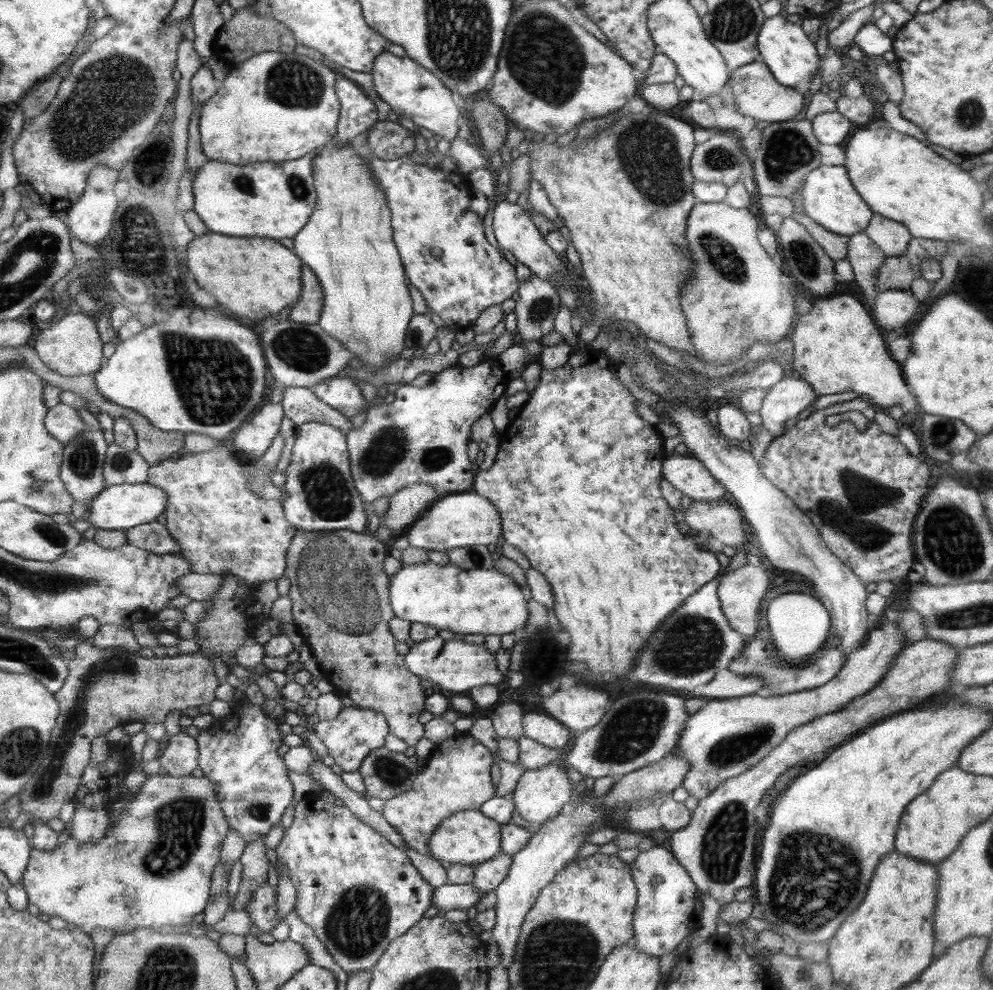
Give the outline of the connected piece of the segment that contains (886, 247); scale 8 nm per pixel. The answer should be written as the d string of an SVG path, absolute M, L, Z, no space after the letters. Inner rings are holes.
M875 213L864 234L880 247L886 257L903 256L914 241L908 228Z

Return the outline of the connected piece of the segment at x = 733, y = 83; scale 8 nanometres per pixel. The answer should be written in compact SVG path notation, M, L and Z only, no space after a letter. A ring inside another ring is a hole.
M762 60L744 64L731 71L726 87L730 87L734 102L732 107L744 116L752 116L755 120L766 122L787 121L804 108L804 95L795 88L782 86Z

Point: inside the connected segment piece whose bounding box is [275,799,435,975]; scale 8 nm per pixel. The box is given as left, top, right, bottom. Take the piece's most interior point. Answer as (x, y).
(357, 891)

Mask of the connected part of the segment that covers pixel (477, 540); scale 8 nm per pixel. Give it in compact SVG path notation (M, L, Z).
M472 490L466 494L449 494L446 498L438 498L409 526L405 536L408 536L409 544L416 548L447 551L477 544L494 547L498 538L502 537L501 534L498 509L487 498Z

